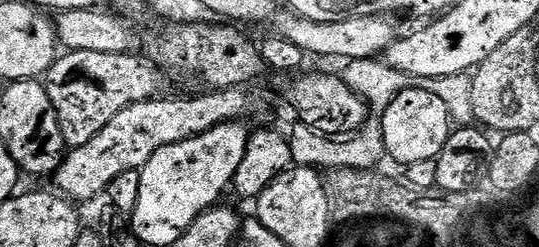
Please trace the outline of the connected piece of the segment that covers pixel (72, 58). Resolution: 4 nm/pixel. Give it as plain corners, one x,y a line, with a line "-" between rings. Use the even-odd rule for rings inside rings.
92,50
66,51
53,61
53,65
43,77
43,83
51,98
51,106
55,106
59,130
63,130
66,145
70,149
75,149
91,142
91,138
95,138
95,134
99,134
99,130
103,130
103,126
107,126
107,122
111,122
111,118
115,118
115,114
119,114
127,106
154,99
160,93
157,91
161,88
161,76
162,69
141,54
98,54

